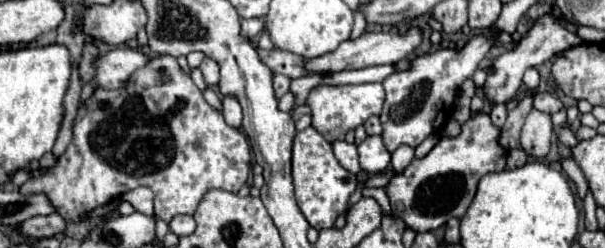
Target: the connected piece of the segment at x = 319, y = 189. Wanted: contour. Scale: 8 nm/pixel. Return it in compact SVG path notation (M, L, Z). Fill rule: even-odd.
M313 127L299 131L293 139L293 183L297 205L299 209L303 205L303 215L315 229L333 227L337 215L345 211L351 193L357 189L357 177L337 163L331 143Z

